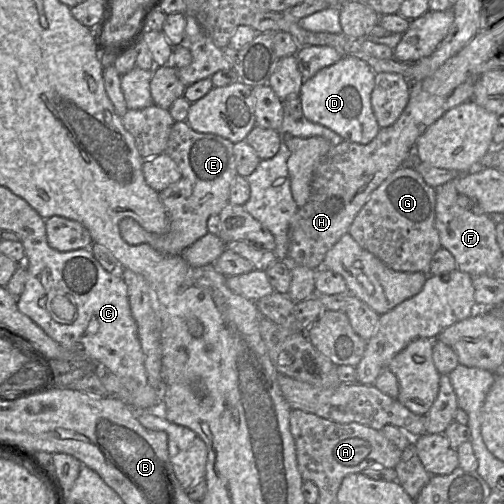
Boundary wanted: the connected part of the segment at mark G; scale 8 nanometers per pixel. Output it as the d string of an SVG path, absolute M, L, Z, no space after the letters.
M404 164L371 193L349 233L363 249L391 269L430 275L432 257L442 247L435 227L435 206L435 188L424 181L412 164Z

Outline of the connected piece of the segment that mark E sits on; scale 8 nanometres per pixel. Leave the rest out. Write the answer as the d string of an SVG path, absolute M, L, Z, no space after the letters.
M186 120L173 123L164 153L171 157L181 173L179 181L158 193L168 217L168 230L163 234L153 234L147 232L133 219L125 218L119 223L119 232L121 238L129 245L147 244L160 254L177 256L182 255L186 249L208 233L207 221L209 217L219 216L221 210L229 203L229 192L237 171L233 143L215 134L196 132Z

